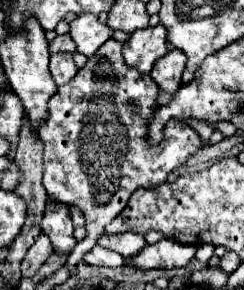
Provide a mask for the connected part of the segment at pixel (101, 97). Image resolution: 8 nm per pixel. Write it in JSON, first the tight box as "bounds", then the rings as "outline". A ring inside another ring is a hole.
{"bounds":[38,38,202,260],"outline":[[[110,38],[92,58],[88,58],[86,66],[76,72],[76,78],[64,86],[58,86],[56,94],[48,100],[48,118],[38,130],[40,140],[44,142],[44,188],[52,200],[66,206],[76,206],[86,218],[86,238],[74,248],[74,256],[78,260],[82,260],[82,256],[96,246],[96,240],[104,234],[104,226],[124,210],[136,188],[158,186],[172,170],[184,166],[188,158],[202,148],[200,136],[180,120],[172,120],[164,126],[164,140],[160,144],[154,146],[148,142],[148,122],[152,120],[154,110],[158,110],[158,92],[160,88],[150,76],[132,70],[124,62],[120,42]],[[108,82],[114,82],[112,90],[106,88]]]}

